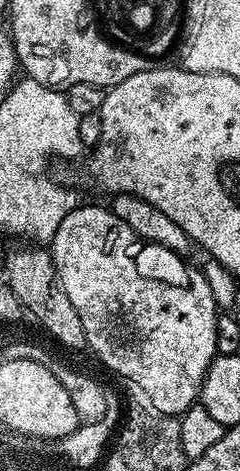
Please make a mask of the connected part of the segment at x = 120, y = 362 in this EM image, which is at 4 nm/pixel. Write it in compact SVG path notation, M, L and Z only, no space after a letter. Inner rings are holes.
M84 203L82 206L73 209L69 214L65 214L65 222L61 222L61 226L57 226L57 234L51 239L49 245L49 253L59 275L59 285L65 290L73 311L81 318L86 347L88 349L91 347L95 351L96 358L109 371L116 372L123 380L128 380L128 385L142 390L145 398L149 398L149 402L153 402L153 406L157 406L157 410L161 410L161 414L181 417L190 406L198 401L205 374L209 370L211 361L217 355L215 347L217 346L217 318L219 312L213 298L213 292L209 290L209 282L205 282L203 273L198 267L187 269L187 264L183 261L186 259L180 253L171 252L167 248L158 246L144 246L137 233L129 230L129 226L125 226L125 222L121 222L121 218L117 218L117 214L113 214L110 207L98 208L95 204L86 204ZM158 260L160 266L163 267L159 272L159 276L163 280L158 280L155 276L146 276L143 273L149 271L151 264L157 263Z

